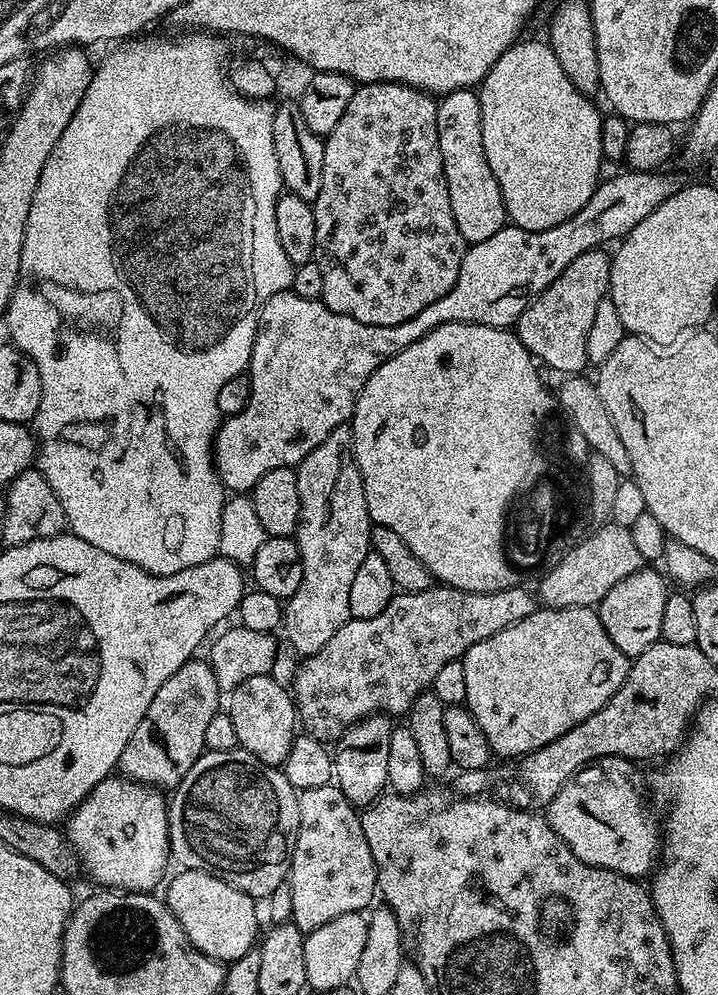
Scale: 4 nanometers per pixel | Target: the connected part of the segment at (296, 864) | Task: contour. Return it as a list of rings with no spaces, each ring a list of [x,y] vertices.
[[[335,783],[318,786],[314,790],[299,793],[298,802],[298,834],[296,845],[292,851],[292,867],[290,881],[293,888],[293,912],[291,921],[304,934],[318,930],[318,926],[326,926],[330,918],[338,918],[338,914],[364,912],[373,903],[372,895],[377,895],[376,863],[372,857],[370,846],[366,842],[366,834],[362,834],[360,812],[344,797],[342,790]]]

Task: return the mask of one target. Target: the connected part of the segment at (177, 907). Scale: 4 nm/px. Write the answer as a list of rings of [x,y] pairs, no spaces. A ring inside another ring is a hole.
[[[185,868],[177,873],[172,881],[167,881],[166,903],[174,918],[178,918],[182,930],[186,930],[186,938],[190,938],[202,954],[215,960],[231,962],[242,958],[242,954],[249,952],[258,940],[256,927],[260,920],[256,917],[257,901],[212,872]]]

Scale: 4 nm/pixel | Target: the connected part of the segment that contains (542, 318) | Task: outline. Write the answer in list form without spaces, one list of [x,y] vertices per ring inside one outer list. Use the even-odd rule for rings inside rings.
[[[604,250],[578,254],[578,258],[574,258],[574,262],[554,278],[550,287],[539,292],[532,304],[522,310],[514,325],[516,337],[543,367],[562,370],[565,374],[580,374],[589,367],[586,334],[590,334],[598,302],[609,295],[611,269],[612,261]]]

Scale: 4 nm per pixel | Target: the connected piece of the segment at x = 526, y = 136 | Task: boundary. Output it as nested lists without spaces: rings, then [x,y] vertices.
[[[524,38],[507,48],[478,85],[486,162],[490,162],[498,190],[502,190],[507,219],[515,227],[531,232],[550,230],[550,226],[574,218],[574,214],[590,202],[602,179],[600,164],[605,163],[600,125],[602,112],[592,105],[589,97],[579,92],[570,78],[566,78],[566,70],[562,70],[558,58],[554,58],[552,45],[540,40]]]

